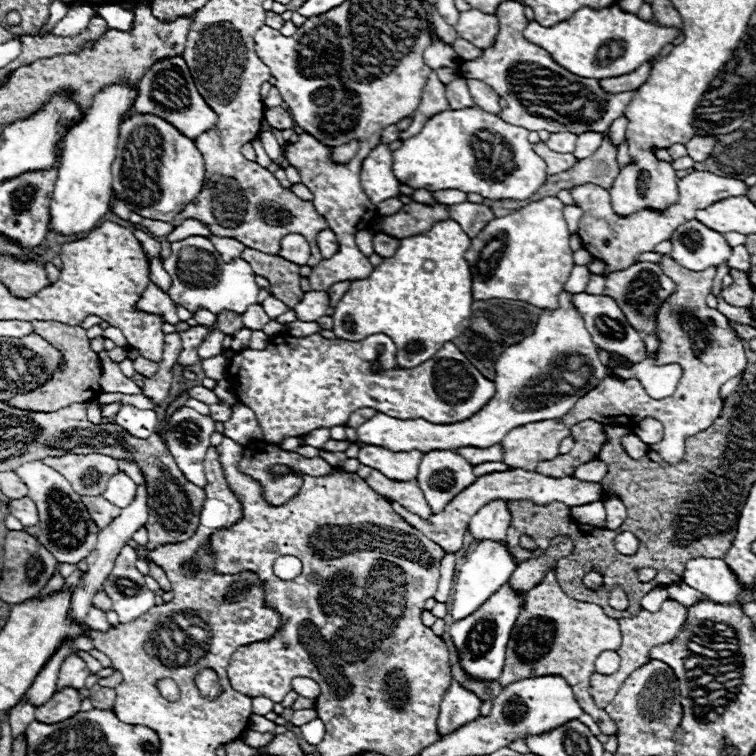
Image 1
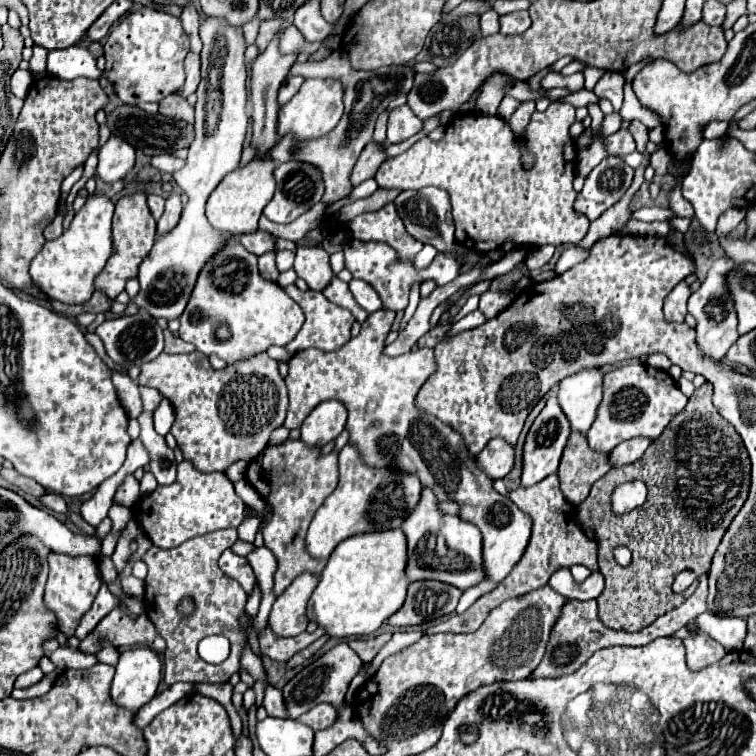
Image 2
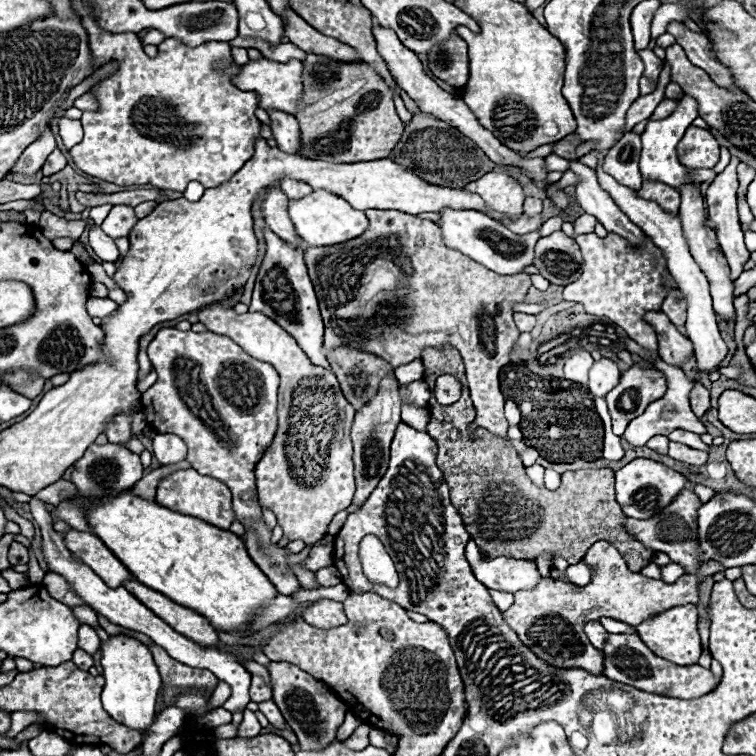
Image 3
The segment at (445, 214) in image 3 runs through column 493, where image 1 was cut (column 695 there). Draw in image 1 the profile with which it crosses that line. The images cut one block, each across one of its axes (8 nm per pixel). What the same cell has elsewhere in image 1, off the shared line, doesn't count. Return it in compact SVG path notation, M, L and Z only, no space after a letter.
M688 220L672 232L670 236L672 252L670 256L688 270L704 270L708 266L720 266L720 262L728 260L732 248L720 236L720 232L712 232L712 228L704 228L698 220Z

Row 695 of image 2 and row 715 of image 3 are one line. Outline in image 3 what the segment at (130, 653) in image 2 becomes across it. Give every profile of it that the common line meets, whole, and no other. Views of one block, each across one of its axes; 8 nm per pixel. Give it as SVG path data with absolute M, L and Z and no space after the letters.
M110 636L108 642L102 642L102 668L106 686L102 692L102 704L104 710L118 720L120 724L144 732L152 726L156 716L156 698L162 686L158 666L154 664L152 654L144 644L140 644L134 638L122 638L122 636Z

